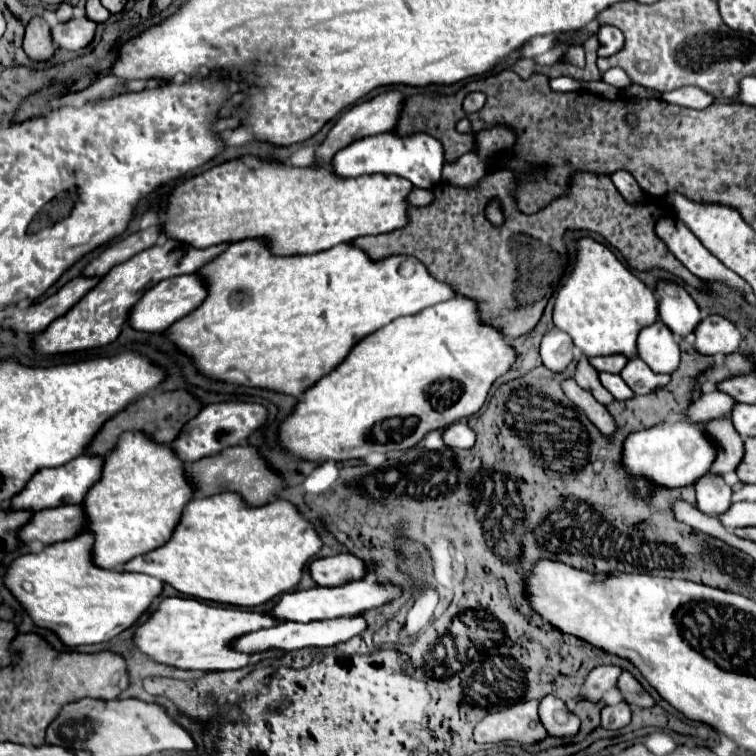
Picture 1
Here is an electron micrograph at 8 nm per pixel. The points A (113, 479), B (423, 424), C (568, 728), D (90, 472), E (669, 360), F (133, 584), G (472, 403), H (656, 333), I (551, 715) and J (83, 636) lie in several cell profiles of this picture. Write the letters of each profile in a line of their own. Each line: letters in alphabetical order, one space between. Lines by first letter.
A
B G
C I
D
E H
F J

